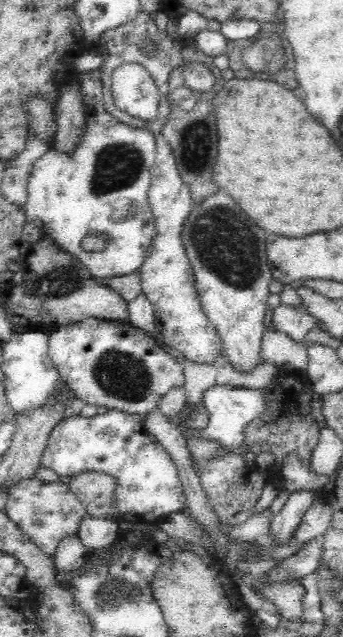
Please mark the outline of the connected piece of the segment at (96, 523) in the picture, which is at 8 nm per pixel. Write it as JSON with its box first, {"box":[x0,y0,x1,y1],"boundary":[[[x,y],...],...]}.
{"box":[76,515,121,549],"boundary":[[[85,515],[76,534],[82,540],[85,549],[102,549],[111,546],[116,537],[121,534],[118,524],[103,517],[89,517]]]}

